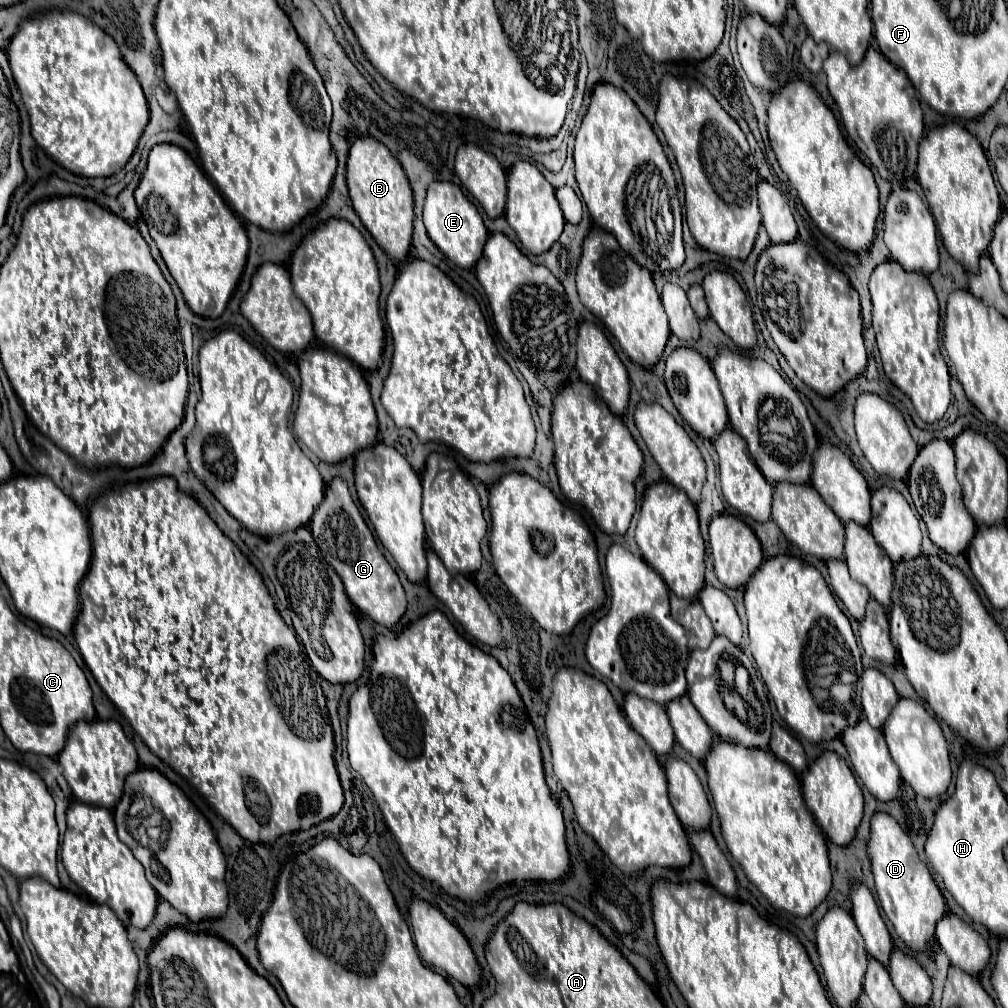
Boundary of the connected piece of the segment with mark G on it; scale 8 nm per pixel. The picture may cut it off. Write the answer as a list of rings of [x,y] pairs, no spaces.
[[[333,478],[325,490],[323,502],[317,506],[311,520],[311,534],[317,542],[325,560],[337,570],[341,576],[349,600],[365,614],[369,614],[375,622],[383,626],[393,626],[405,614],[405,592],[397,572],[385,560],[383,552],[375,544],[371,530],[367,528],[359,508],[355,506],[347,484],[341,478]]]

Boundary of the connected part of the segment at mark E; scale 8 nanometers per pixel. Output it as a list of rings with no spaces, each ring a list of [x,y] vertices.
[[[433,182],[427,188],[427,198],[423,206],[423,222],[427,228],[429,238],[433,244],[457,266],[461,268],[473,268],[477,260],[483,254],[483,246],[487,242],[487,228],[483,224],[481,214],[477,212],[475,204],[467,200],[467,196],[461,192],[459,186],[453,182]]]

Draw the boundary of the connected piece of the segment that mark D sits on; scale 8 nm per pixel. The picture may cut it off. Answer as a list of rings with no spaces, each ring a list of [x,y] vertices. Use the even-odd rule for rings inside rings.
[[[879,812],[871,818],[867,856],[873,866],[877,898],[897,934],[911,950],[927,950],[927,946],[935,942],[935,924],[945,916],[945,902],[909,836],[885,812]]]

